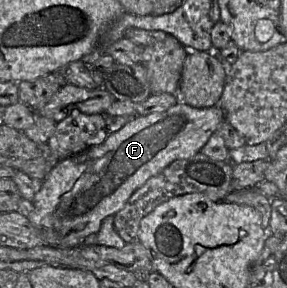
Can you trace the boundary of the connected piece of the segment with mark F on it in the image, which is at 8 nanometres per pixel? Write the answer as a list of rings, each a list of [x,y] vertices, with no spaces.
[[[179,101],[177,104],[170,107],[164,112],[156,112],[146,116],[132,117],[132,119],[127,122],[121,129],[116,132],[110,133],[103,143],[91,147],[78,155],[60,160],[60,162],[51,170],[48,176],[44,179],[42,188],[35,195],[35,198],[32,202],[34,205],[34,210],[29,215],[28,220],[38,228],[53,230],[61,236],[61,247],[53,248],[76,248],[81,246],[84,243],[85,238],[91,234],[97,233],[101,228],[103,220],[108,216],[114,216],[118,211],[120,211],[125,206],[130,197],[133,195],[133,193],[137,189],[142,187],[147,182],[147,180],[149,180],[153,176],[158,175],[172,162],[180,159],[189,158],[201,152],[202,148],[208,142],[211,135],[217,131],[219,125],[224,120],[224,112],[219,105],[214,105],[207,108],[195,108],[185,104],[182,101]]]

